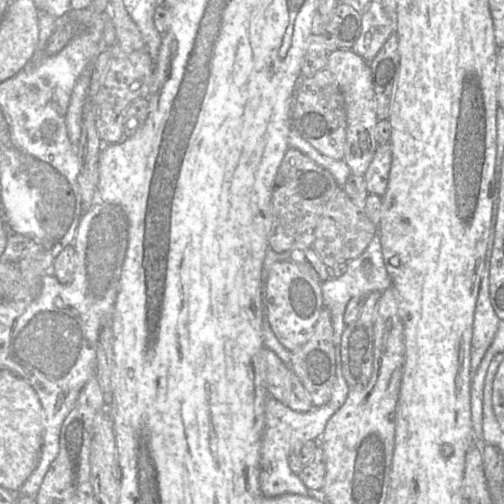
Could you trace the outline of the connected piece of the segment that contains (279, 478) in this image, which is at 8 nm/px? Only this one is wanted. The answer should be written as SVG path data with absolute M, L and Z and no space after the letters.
M333 339L333 343L336 364L335 382L331 397L326 404L314 407L308 412L297 412L271 396L267 398L259 456L259 487L263 497L273 498L286 493L304 496L312 494L299 476L290 470L288 457L297 444L303 441L313 440L319 443L328 420L343 406L347 399L350 387L342 370L341 348L336 348L336 339Z

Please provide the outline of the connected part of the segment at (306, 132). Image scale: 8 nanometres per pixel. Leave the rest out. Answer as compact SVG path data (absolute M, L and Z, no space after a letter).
M328 68L313 76L297 78L291 94L291 125L315 149L325 156L343 160L347 140L347 116L340 86Z

